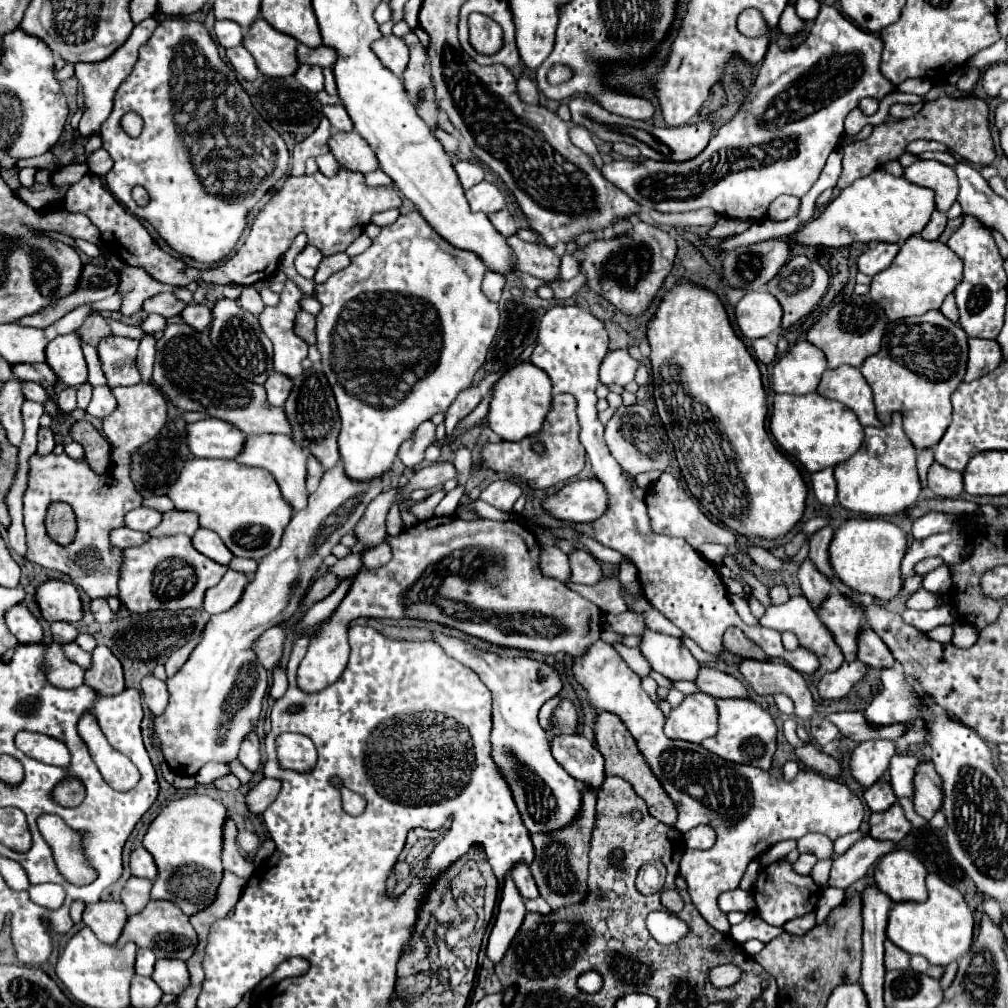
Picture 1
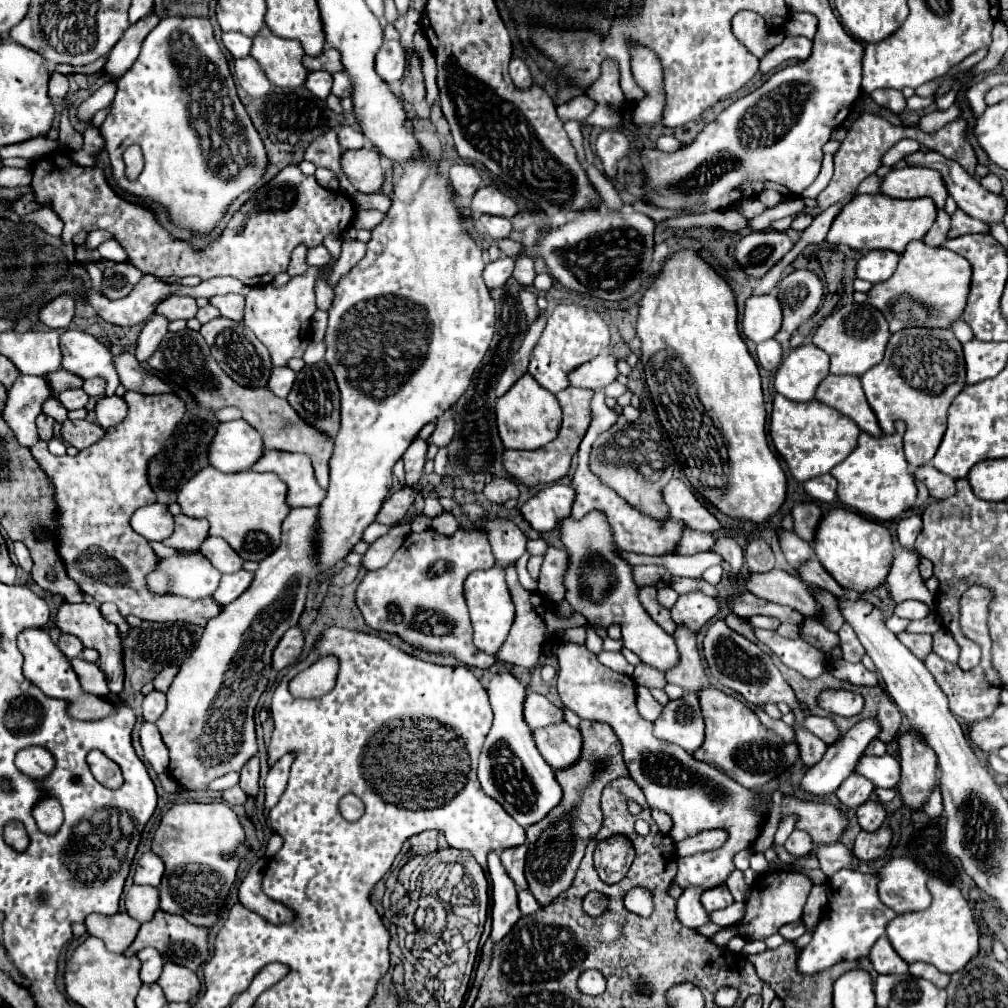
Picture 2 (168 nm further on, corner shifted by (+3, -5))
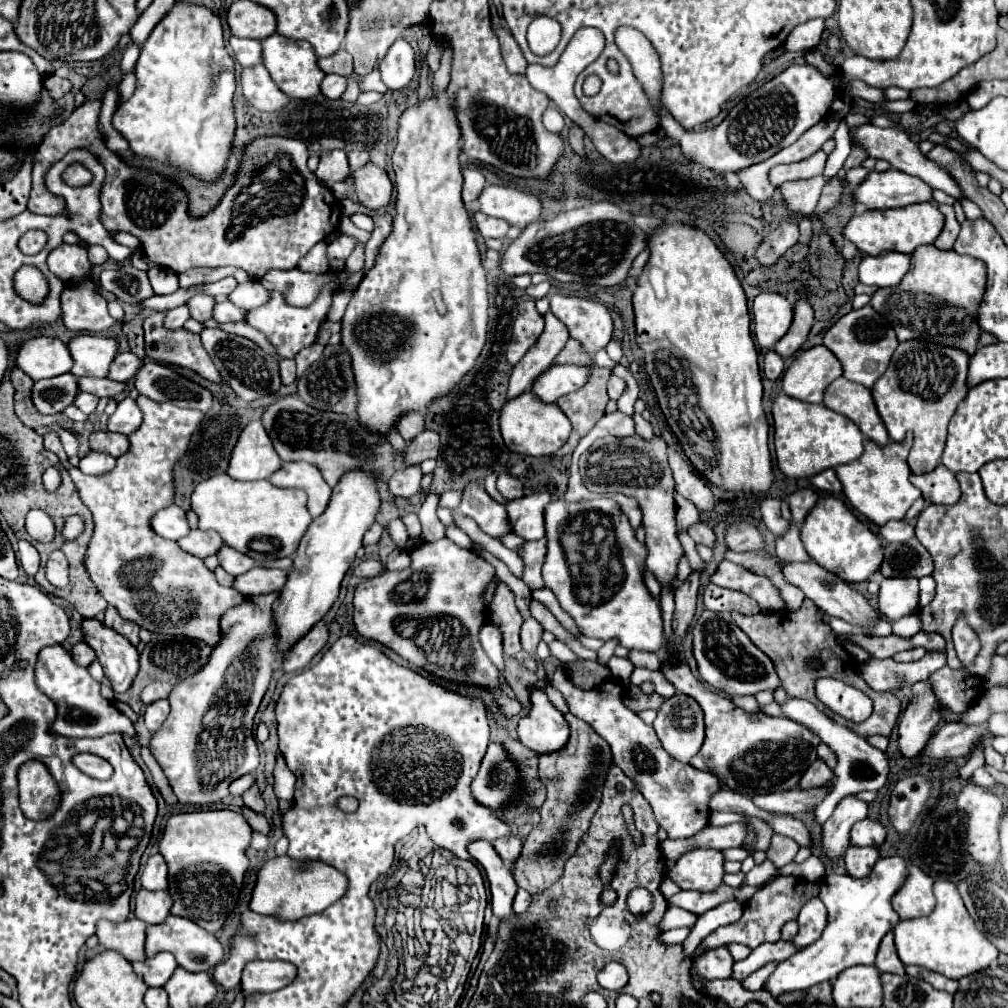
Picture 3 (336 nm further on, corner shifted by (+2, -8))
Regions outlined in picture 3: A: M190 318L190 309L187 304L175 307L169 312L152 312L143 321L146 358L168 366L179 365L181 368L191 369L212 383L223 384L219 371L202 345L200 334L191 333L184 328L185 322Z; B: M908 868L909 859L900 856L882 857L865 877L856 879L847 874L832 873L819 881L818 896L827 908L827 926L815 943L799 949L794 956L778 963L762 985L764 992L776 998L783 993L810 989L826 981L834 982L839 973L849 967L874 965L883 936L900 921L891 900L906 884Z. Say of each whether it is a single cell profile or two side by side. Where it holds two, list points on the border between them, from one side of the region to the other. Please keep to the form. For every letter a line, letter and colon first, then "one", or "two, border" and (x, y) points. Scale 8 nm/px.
A: two, border (166, 312), (163, 323), (167, 327), (171, 329), (183, 328)
B: one

